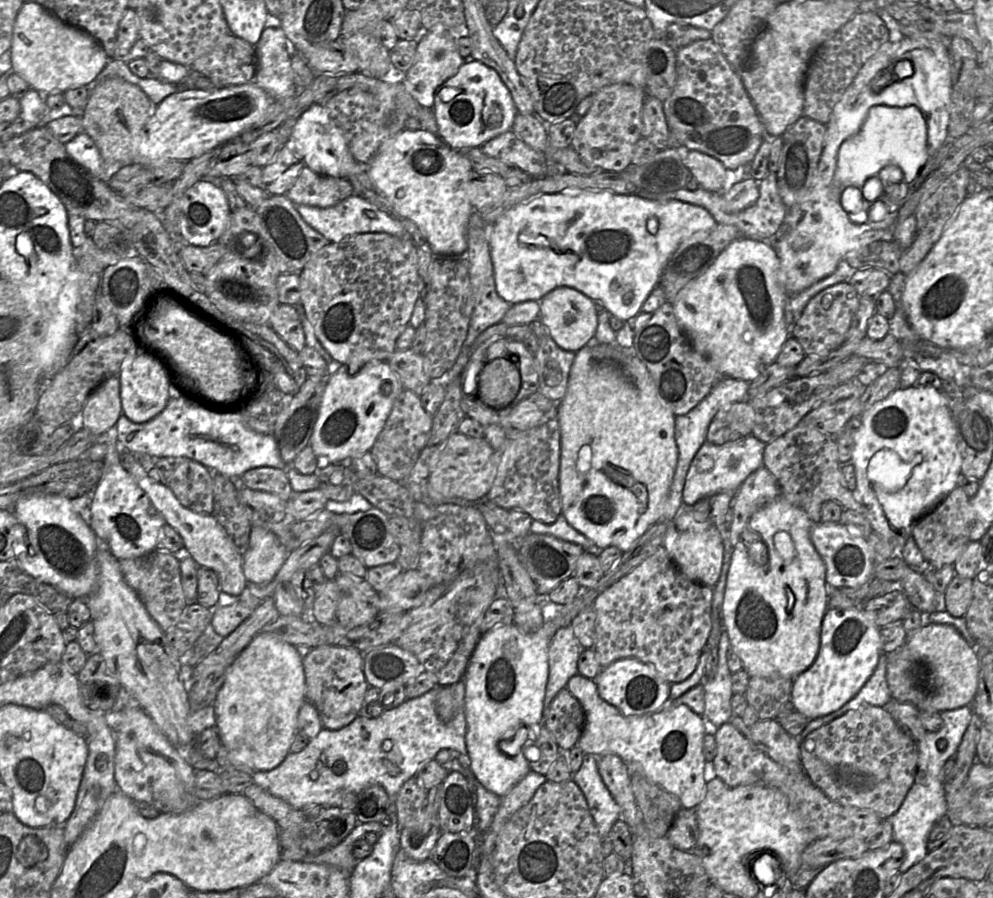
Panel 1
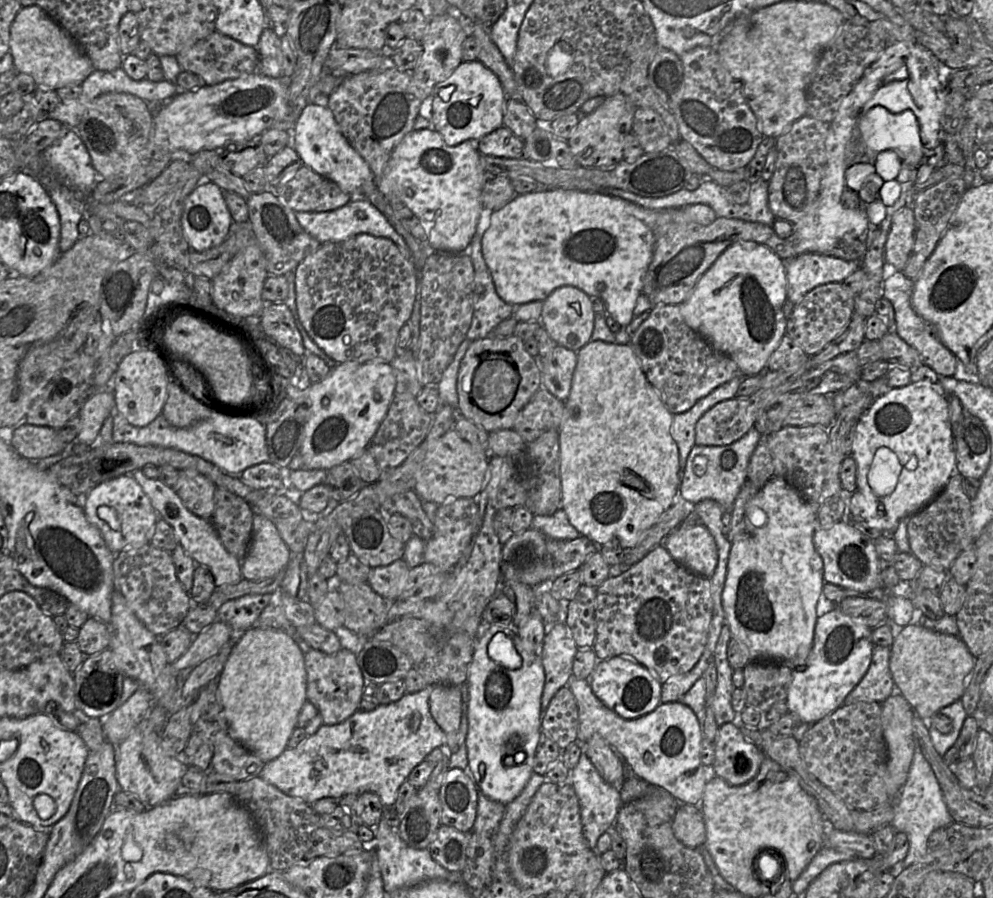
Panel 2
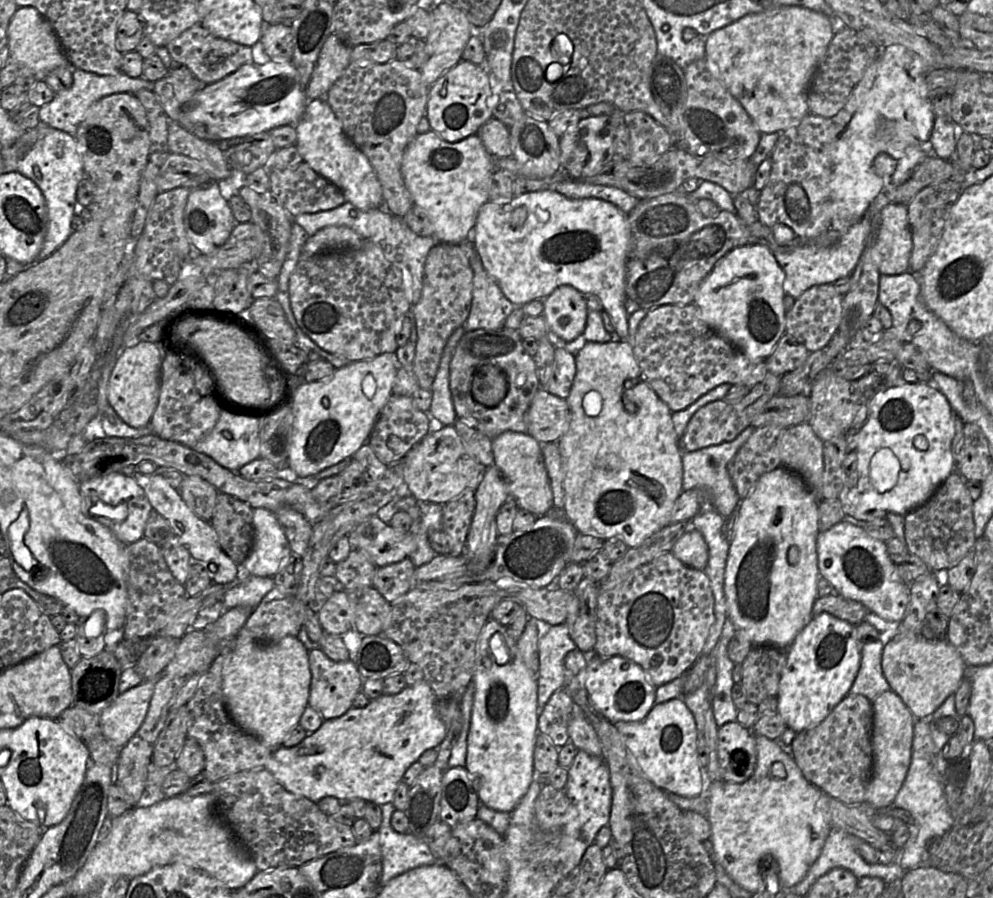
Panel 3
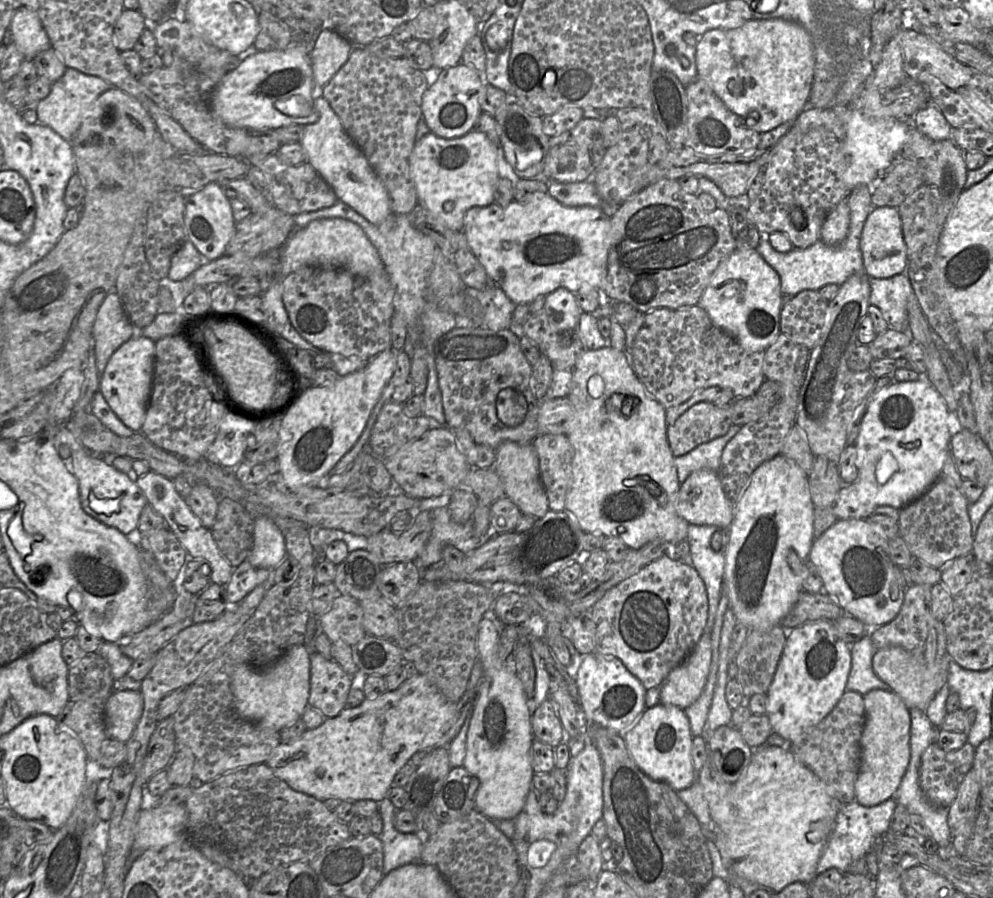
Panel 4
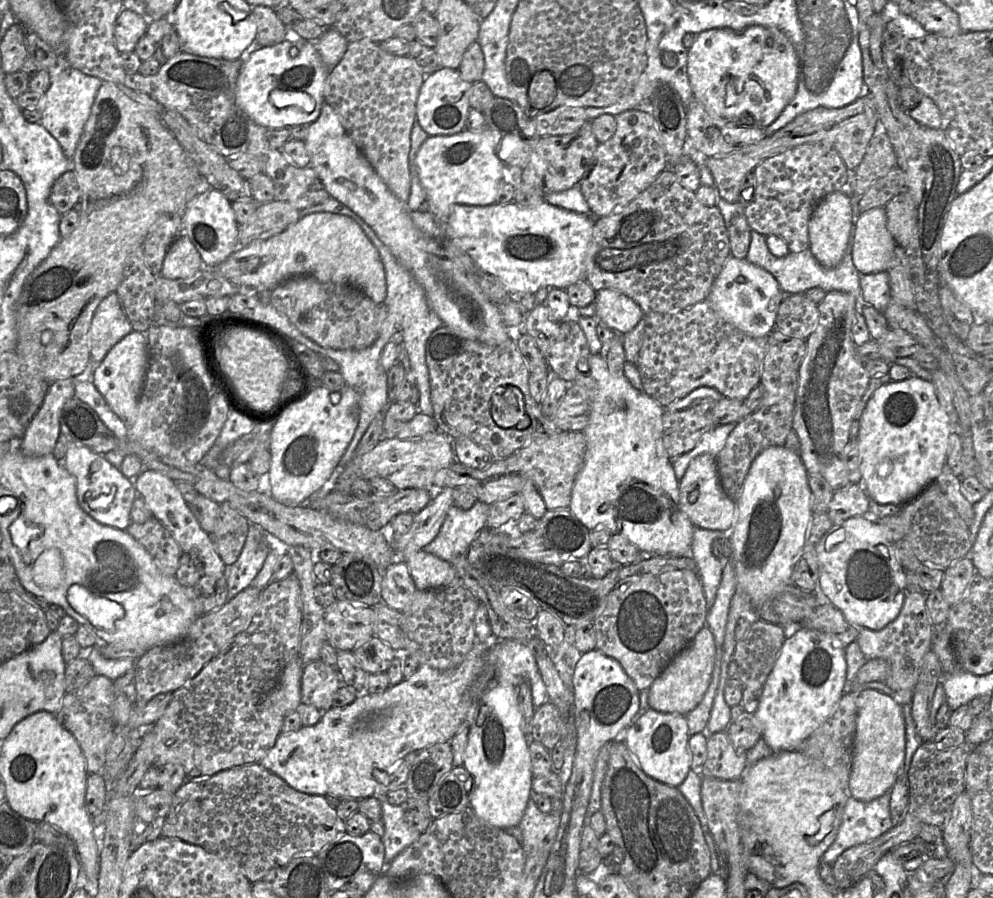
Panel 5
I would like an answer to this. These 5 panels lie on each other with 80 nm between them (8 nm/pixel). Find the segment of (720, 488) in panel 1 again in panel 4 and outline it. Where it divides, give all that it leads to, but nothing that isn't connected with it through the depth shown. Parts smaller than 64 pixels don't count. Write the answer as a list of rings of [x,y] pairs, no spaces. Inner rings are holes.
[[[733,424],[725,435],[700,444],[690,452],[675,457],[679,482],[683,483],[696,470],[710,469],[718,472],[723,449],[740,427]]]

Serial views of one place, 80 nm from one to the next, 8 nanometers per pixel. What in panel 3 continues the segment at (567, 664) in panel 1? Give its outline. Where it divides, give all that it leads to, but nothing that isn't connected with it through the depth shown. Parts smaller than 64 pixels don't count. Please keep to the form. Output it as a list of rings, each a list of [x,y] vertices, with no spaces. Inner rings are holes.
[[[565,623],[552,625],[538,642],[538,716],[550,697],[565,685],[565,657],[577,648]]]

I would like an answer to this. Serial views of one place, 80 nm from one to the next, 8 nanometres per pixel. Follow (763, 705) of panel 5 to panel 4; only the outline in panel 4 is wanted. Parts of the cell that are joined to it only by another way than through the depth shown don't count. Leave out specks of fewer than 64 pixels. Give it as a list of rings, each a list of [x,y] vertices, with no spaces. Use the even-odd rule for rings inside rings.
[[[820,619],[789,630],[773,681],[766,695],[766,715],[775,734],[793,743],[817,726],[837,705],[851,669],[850,645],[838,635],[833,622]]]

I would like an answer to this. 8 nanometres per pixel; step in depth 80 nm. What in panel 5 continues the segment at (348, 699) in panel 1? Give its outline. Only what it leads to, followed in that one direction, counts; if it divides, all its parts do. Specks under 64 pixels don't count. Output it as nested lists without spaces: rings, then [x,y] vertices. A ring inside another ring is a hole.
[[[321,659],[304,665],[301,679],[301,704],[309,704],[321,712],[332,708],[332,701],[343,681],[336,668]]]

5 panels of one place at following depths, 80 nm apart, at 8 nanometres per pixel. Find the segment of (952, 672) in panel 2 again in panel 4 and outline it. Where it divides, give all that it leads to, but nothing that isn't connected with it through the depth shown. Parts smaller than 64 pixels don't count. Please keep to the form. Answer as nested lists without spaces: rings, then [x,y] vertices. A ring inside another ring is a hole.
[[[900,646],[876,650],[872,658],[872,669],[903,700],[908,709],[916,708],[923,712],[947,679],[947,671],[930,672],[924,662],[924,652],[912,654]]]

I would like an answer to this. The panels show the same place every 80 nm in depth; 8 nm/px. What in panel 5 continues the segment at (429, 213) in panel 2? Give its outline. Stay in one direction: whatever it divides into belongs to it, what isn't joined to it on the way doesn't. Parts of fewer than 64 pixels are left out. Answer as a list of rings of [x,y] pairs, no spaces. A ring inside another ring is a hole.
[[[488,126],[482,129],[470,130],[465,128],[453,135],[429,136],[422,143],[415,157],[415,166],[421,185],[426,194],[429,212],[439,224],[446,224],[455,205],[486,206],[496,203],[500,186],[503,183],[504,164],[497,154],[497,144],[500,134]]]

